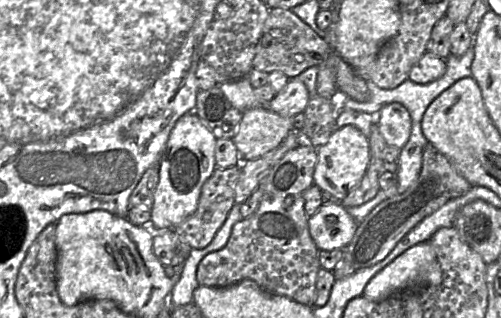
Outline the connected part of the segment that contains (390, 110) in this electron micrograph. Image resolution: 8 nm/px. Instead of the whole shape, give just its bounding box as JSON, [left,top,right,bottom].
[376,102,411,149]

